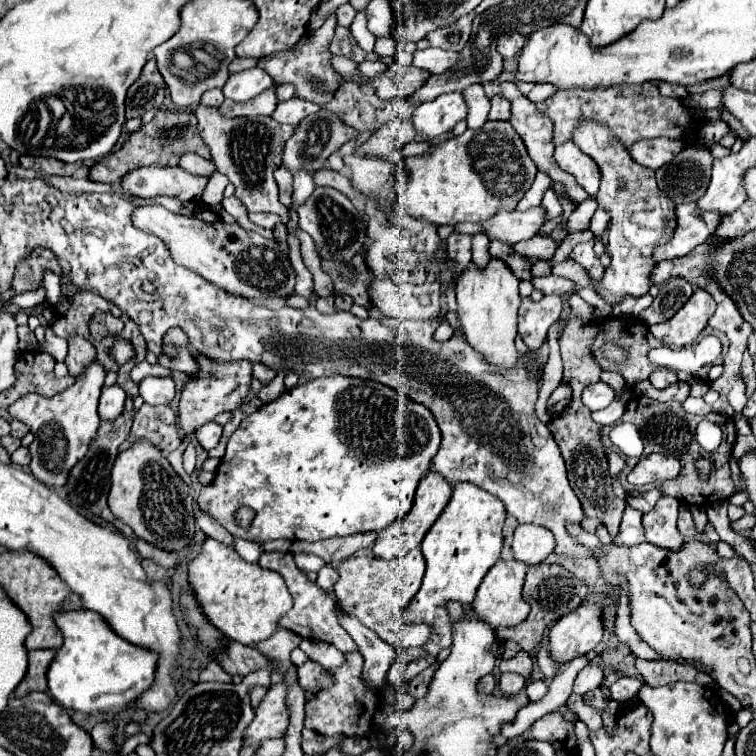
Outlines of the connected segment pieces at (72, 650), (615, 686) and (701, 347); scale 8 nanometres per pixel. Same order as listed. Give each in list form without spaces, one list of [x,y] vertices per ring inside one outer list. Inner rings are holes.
[[[71,610],[53,616],[63,634],[63,646],[49,664],[47,686],[61,706],[83,714],[123,714],[127,702],[153,684],[157,654],[119,638],[97,612]]]
[[[627,676],[627,678],[619,678],[617,682],[613,682],[613,684],[611,684],[611,692],[613,692],[613,694],[619,694],[621,702],[625,702],[625,700],[633,698],[633,696],[639,692],[641,686],[643,686],[641,680]]]
[[[707,336],[695,346],[687,348],[667,348],[659,346],[649,352],[649,360],[659,366],[659,368],[669,368],[675,372],[687,372],[687,374],[697,374],[701,368],[711,366],[717,358],[721,358],[721,342],[717,336]]]

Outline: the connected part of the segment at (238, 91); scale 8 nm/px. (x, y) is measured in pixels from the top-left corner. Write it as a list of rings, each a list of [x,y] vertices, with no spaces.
[[[255,66],[255,68],[243,70],[243,72],[231,74],[227,84],[223,86],[223,94],[229,100],[245,102],[245,100],[251,100],[251,98],[259,96],[261,92],[265,92],[273,84],[275,84],[273,78],[263,68]]]

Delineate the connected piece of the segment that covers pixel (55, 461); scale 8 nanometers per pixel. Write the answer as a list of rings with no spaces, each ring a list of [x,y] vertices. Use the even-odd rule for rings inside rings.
[[[93,362],[83,376],[77,378],[77,382],[67,388],[65,392],[53,396],[53,398],[43,398],[37,394],[29,394],[19,398],[11,408],[9,414],[21,422],[25,422],[35,440],[29,446],[31,452],[31,474],[47,484],[47,486],[65,486],[69,480],[71,468],[85,458],[85,452],[89,452],[89,444],[93,436],[97,434],[99,428],[99,414],[97,414],[97,404],[99,404],[99,394],[103,386],[105,370],[99,362]]]

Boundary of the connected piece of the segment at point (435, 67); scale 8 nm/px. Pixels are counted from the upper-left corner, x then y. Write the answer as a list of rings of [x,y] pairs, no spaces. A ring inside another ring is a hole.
[[[425,48],[413,54],[413,66],[429,74],[441,74],[447,68],[451,68],[457,60],[459,60],[459,52],[441,50],[441,48]]]

